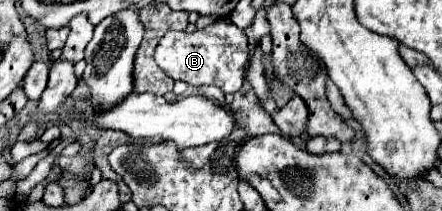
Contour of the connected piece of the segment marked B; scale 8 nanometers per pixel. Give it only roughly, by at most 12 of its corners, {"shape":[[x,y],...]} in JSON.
{"shape":[[227,20],[193,34],[171,30],[155,62],[173,80],[245,82],[249,40]]}

